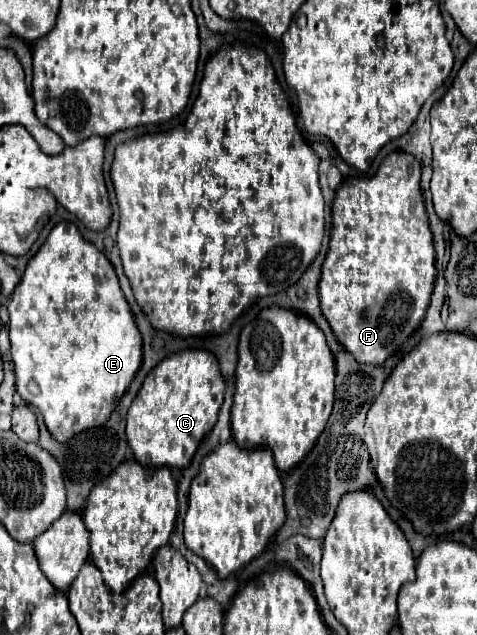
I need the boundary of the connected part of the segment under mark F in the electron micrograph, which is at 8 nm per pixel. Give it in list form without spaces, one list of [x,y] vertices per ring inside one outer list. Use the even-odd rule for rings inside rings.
[[[392,152],[384,158],[378,172],[370,180],[350,178],[346,182],[342,182],[340,188],[336,190],[336,198],[334,198],[334,204],[332,204],[330,248],[328,248],[324,266],[322,266],[322,274],[320,274],[320,282],[318,282],[318,296],[320,296],[322,314],[328,320],[330,328],[334,330],[334,336],[344,346],[344,350],[354,354],[354,358],[358,358],[358,362],[362,362],[362,364],[382,364],[388,356],[392,356],[406,342],[406,338],[420,326],[420,322],[422,322],[422,318],[428,310],[428,304],[430,304],[430,296],[432,296],[432,288],[434,288],[434,280],[436,280],[436,268],[434,268],[432,232],[430,232],[430,226],[428,226],[428,214],[426,214],[426,208],[424,208],[420,178],[422,178],[422,166],[412,154]]]

